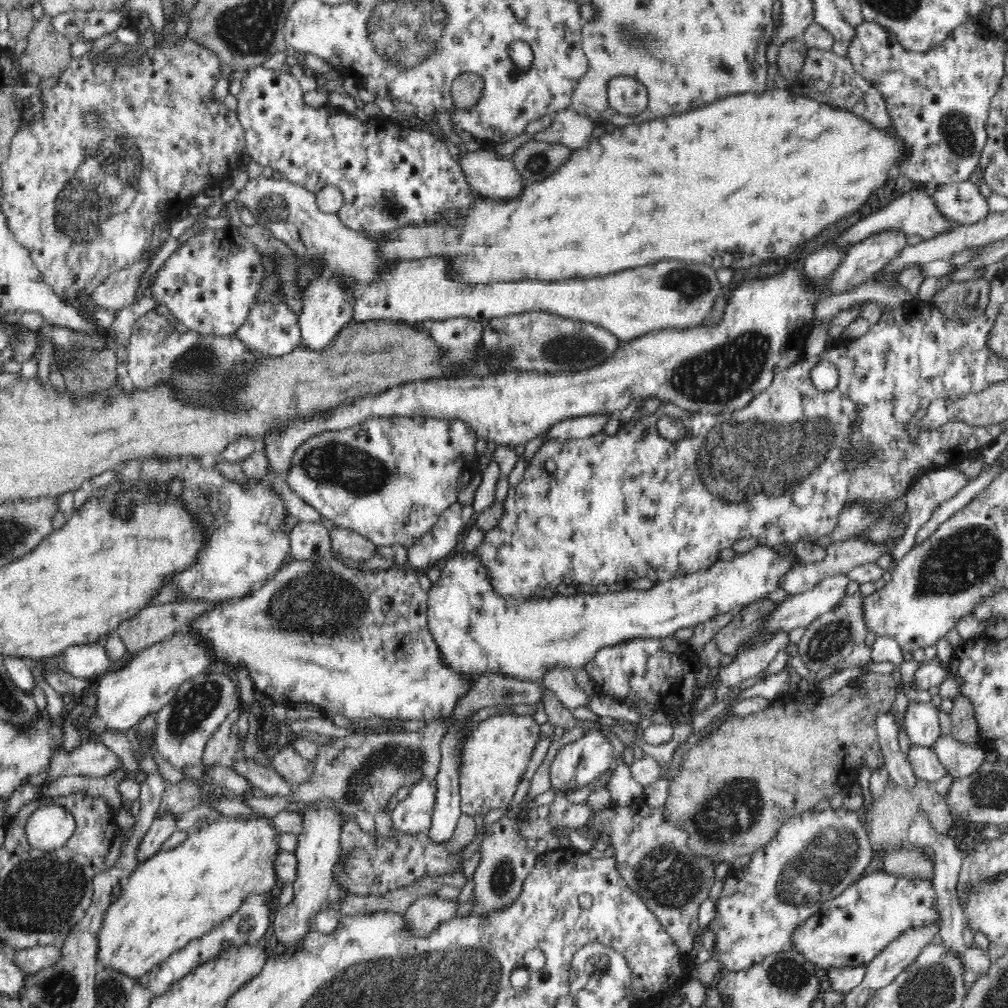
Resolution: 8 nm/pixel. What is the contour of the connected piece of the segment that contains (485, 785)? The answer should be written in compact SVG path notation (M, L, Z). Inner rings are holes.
M495 715L479 722L463 744L463 765L459 768L462 814L474 818L477 815L485 816L493 809L507 807L530 764L530 756L538 740L540 726L531 715Z

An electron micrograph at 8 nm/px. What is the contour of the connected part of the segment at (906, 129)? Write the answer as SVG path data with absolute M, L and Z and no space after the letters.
M973 18L966 21L959 27L954 28L947 38L939 44L938 47L931 48L928 52L914 52L908 51L898 42L896 35L889 31L886 27L882 27L880 23L873 23L862 21L856 27L856 36L849 42L849 49L847 52L847 59L852 63L856 73L866 79L874 88L880 91L883 99L887 104L887 111L892 119L892 126L898 132L900 144L906 149L906 154L902 156L902 162L899 165L899 172L914 182L936 182L939 186L950 183L966 182L970 178L975 177L974 170L976 170L979 160L987 141L987 120L989 117L989 108L993 96L1000 88L1001 80L1005 75L1004 58L1007 54L1007 42L998 36L988 25L982 25L978 18Z

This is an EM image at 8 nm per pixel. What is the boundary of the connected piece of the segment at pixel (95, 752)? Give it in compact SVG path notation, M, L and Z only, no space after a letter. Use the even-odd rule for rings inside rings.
M96 740L80 744L72 752L60 748L52 752L45 771L47 782L42 787L64 776L102 777L114 771L120 764L117 754L108 749L104 743L96 742Z

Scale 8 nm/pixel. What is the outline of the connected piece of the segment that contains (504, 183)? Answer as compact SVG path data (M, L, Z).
M491 147L460 153L456 163L460 165L460 168L463 168L468 184L471 184L471 187L482 197L507 200L518 198L523 192L523 177L516 170L511 158L501 156Z

